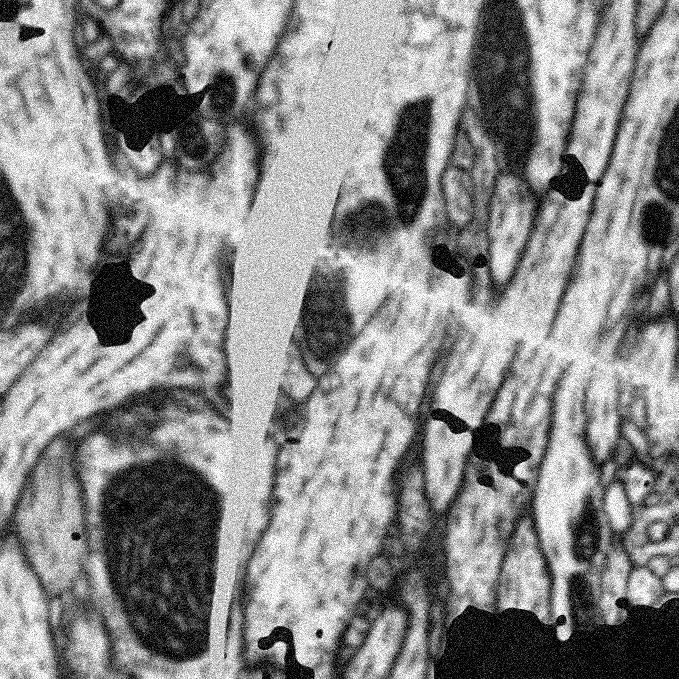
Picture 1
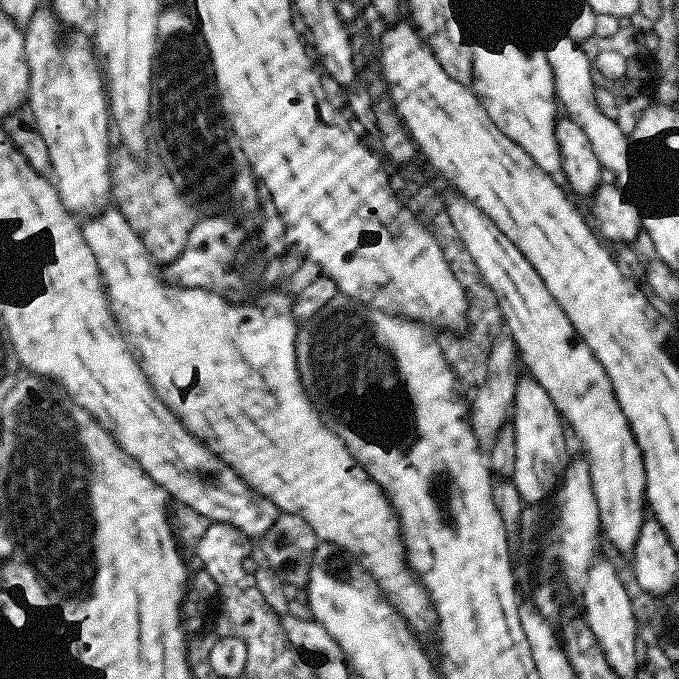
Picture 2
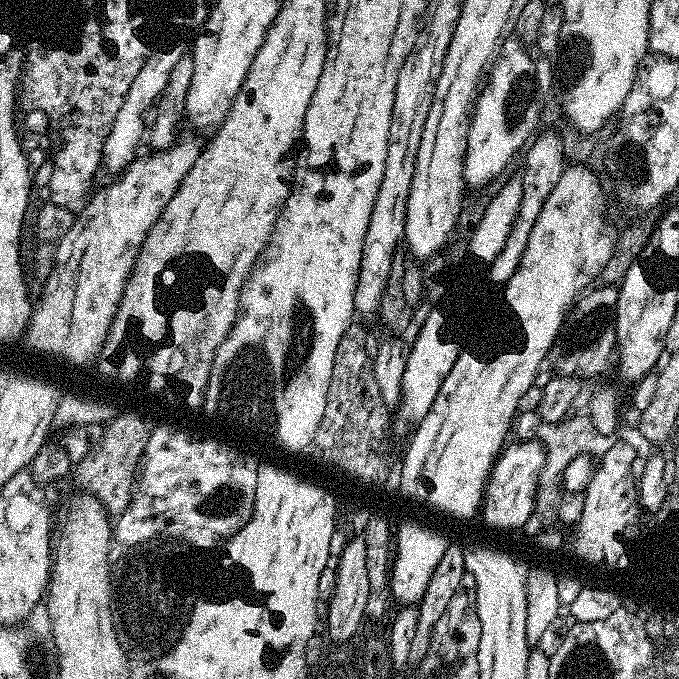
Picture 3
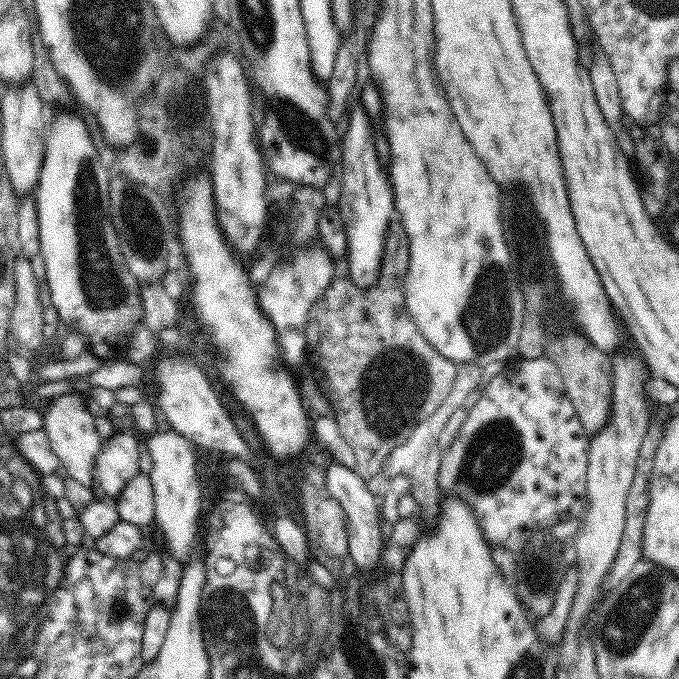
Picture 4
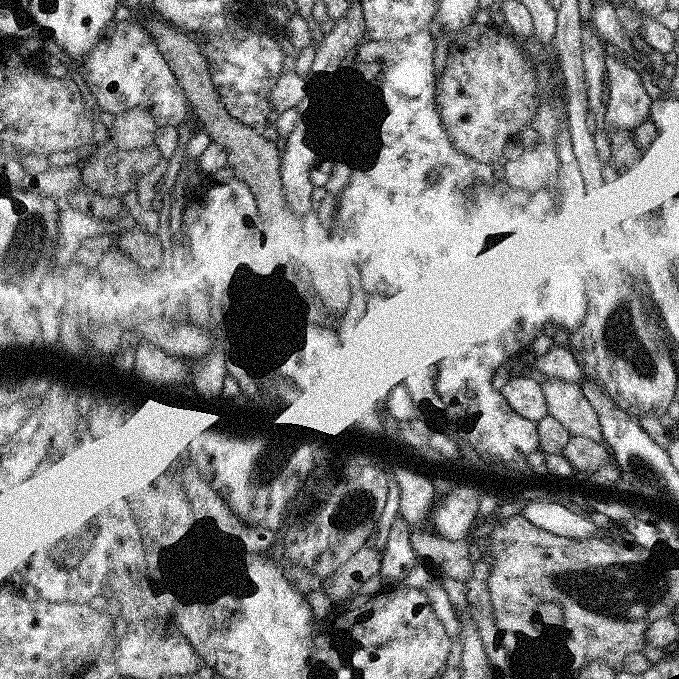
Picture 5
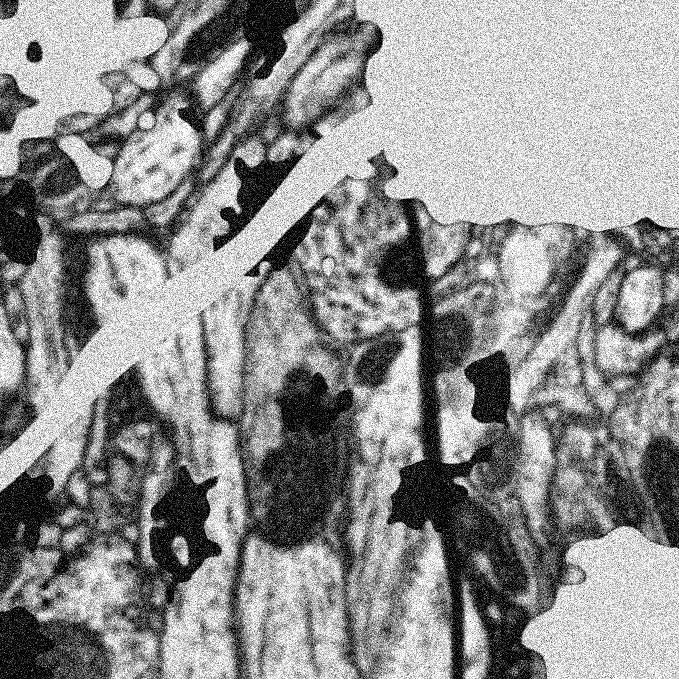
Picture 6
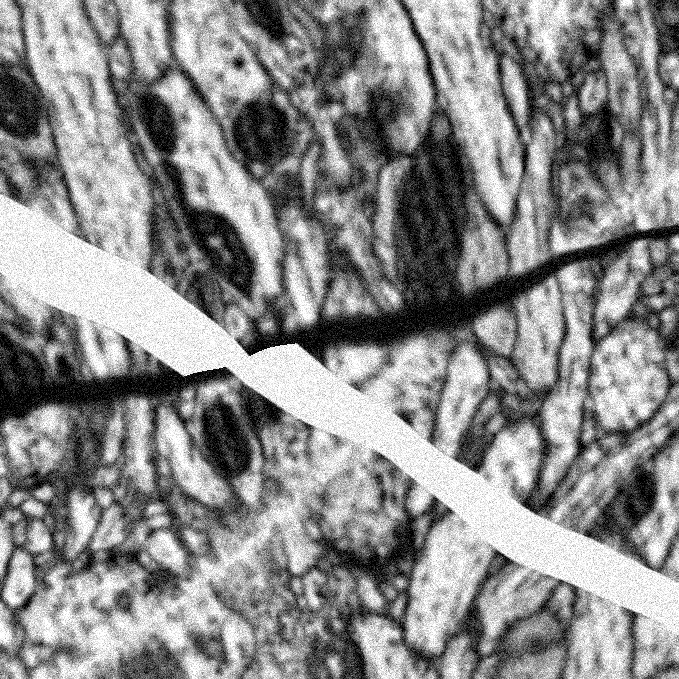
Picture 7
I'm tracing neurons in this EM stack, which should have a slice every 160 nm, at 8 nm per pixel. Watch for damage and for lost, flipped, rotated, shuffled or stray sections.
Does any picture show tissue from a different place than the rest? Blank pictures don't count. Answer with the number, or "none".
5

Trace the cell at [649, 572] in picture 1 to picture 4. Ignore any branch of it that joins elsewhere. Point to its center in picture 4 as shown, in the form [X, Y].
[136, 506]

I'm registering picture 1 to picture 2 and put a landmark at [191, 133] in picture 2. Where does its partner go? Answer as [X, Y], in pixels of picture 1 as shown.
[163, 552]

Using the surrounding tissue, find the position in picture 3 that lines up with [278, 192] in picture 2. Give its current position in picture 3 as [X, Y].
[244, 516]

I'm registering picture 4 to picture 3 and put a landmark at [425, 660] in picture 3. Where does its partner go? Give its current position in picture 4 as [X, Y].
[272, 582]

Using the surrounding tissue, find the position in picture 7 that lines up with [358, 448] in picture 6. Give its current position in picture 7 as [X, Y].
[393, 302]

